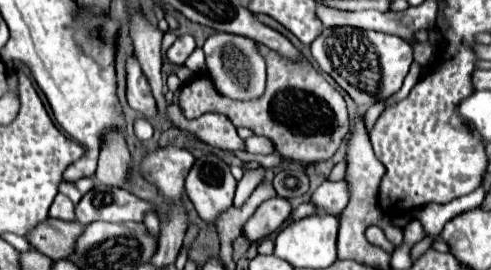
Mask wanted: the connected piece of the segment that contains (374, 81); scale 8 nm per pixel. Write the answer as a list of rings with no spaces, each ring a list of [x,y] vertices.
[[[354,27],[324,29],[322,35],[310,45],[310,49],[318,67],[328,73],[362,109],[368,109],[372,103],[394,95],[402,87],[402,81],[412,63],[412,45],[402,37],[360,31]]]

